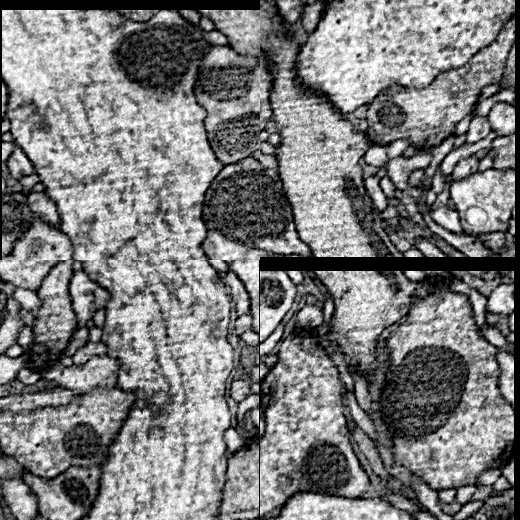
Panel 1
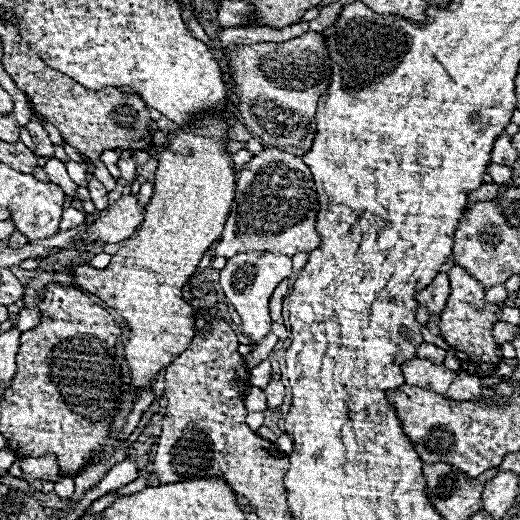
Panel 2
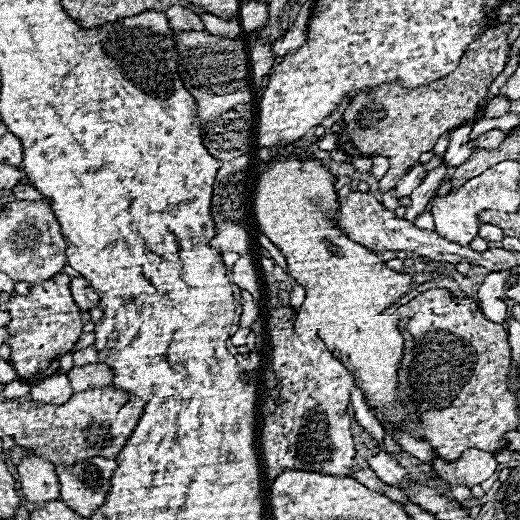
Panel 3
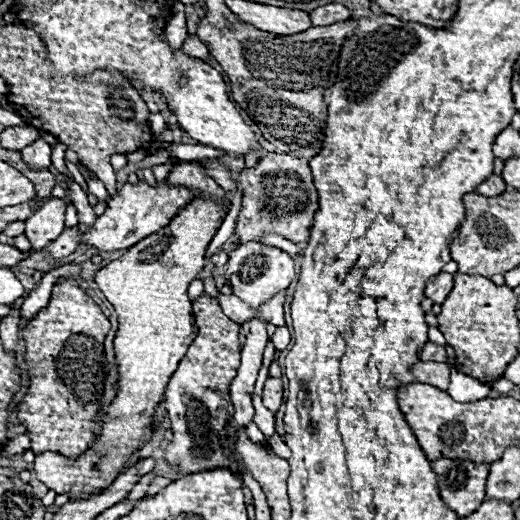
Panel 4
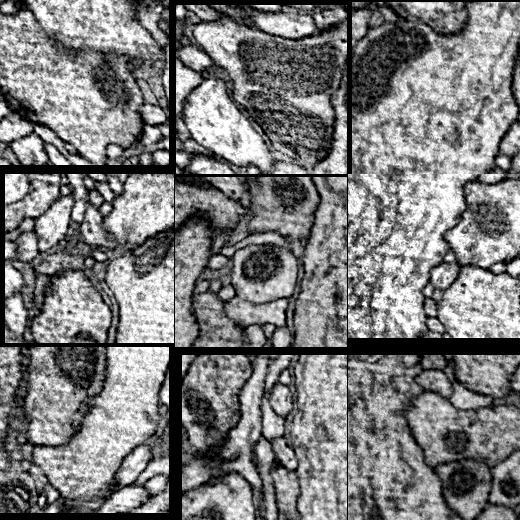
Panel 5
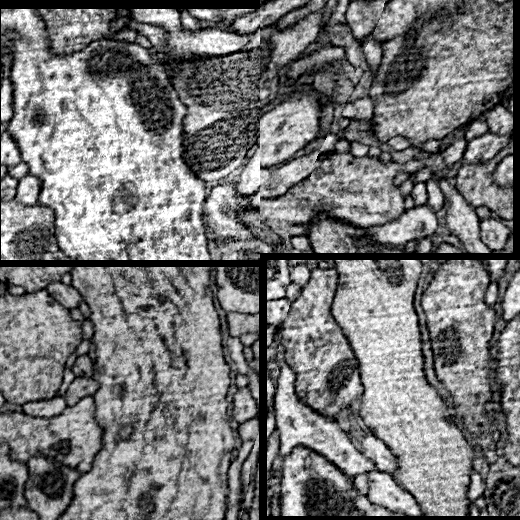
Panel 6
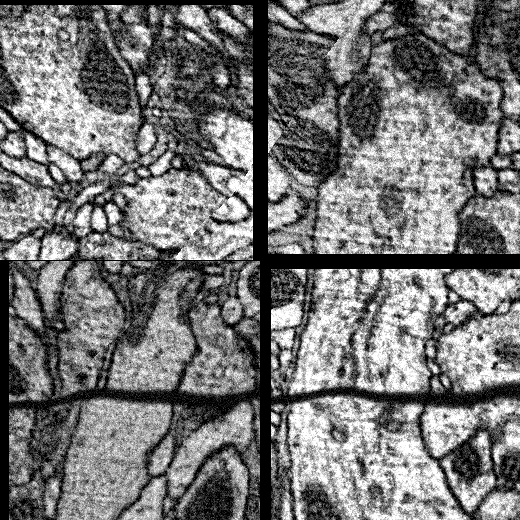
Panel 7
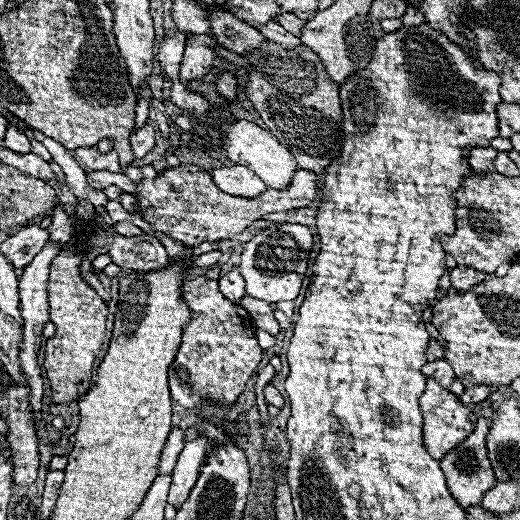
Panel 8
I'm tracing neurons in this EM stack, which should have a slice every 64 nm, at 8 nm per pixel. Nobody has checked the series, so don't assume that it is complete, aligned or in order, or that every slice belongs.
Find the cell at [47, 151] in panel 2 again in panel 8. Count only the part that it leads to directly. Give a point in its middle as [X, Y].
[30, 164]

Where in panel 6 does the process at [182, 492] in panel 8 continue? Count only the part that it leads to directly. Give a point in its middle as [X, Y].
[298, 426]

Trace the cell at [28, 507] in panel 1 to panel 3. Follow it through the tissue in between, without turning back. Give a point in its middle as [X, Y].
[39, 478]

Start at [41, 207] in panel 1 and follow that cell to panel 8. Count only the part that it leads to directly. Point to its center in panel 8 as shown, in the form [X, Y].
[480, 159]

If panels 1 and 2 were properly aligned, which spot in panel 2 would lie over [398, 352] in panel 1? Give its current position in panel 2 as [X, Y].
[114, 342]

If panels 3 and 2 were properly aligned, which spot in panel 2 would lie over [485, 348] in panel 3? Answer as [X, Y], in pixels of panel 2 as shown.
[41, 351]

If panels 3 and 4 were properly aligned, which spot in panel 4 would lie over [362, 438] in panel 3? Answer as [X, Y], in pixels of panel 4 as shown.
[153, 441]

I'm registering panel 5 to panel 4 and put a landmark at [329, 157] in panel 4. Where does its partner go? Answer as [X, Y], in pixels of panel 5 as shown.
[332, 161]

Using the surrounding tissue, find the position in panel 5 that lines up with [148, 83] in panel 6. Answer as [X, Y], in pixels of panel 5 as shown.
[374, 66]

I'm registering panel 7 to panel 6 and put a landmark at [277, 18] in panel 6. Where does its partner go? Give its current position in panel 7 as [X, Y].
[232, 16]

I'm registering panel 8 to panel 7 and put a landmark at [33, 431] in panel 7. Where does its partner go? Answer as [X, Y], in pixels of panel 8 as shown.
[32, 431]

